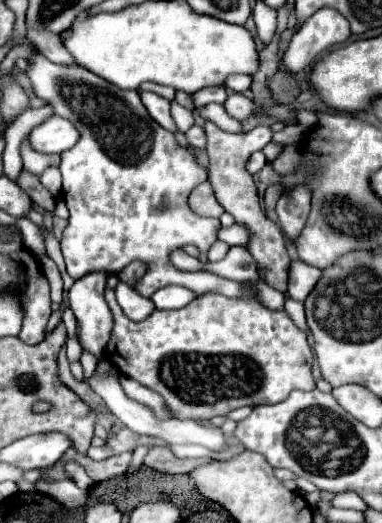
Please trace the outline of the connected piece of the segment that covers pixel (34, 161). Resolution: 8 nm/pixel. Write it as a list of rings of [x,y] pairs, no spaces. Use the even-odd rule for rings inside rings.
[[[23,138],[21,142],[21,158],[23,168],[35,176],[41,176],[49,166],[61,164],[61,154],[41,154],[29,146],[29,138]]]

